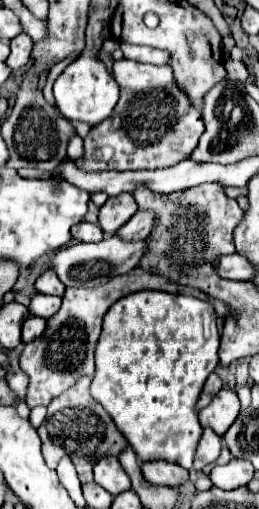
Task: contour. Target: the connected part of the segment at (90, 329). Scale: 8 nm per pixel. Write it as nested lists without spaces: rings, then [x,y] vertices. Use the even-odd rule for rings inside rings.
[[[143,269],[129,271],[127,275],[119,275],[115,279],[109,279],[105,285],[83,289],[83,287],[69,287],[63,295],[63,305],[61,309],[47,319],[47,329],[45,333],[27,343],[23,353],[21,353],[21,369],[29,375],[29,387],[27,387],[27,397],[25,403],[29,407],[35,405],[49,405],[53,397],[61,395],[65,389],[69,389],[81,375],[93,377],[95,371],[95,343],[101,333],[101,321],[107,309],[119,301],[121,297],[135,293],[135,291],[145,291],[145,289],[157,289],[157,291],[175,291],[175,293],[189,293],[199,299],[205,299],[213,305],[215,313],[219,317],[231,315],[231,309],[219,303],[217,299],[207,297],[205,293],[191,289],[191,287],[181,287],[181,285],[171,285],[167,279],[163,279],[157,273],[147,273]]]

